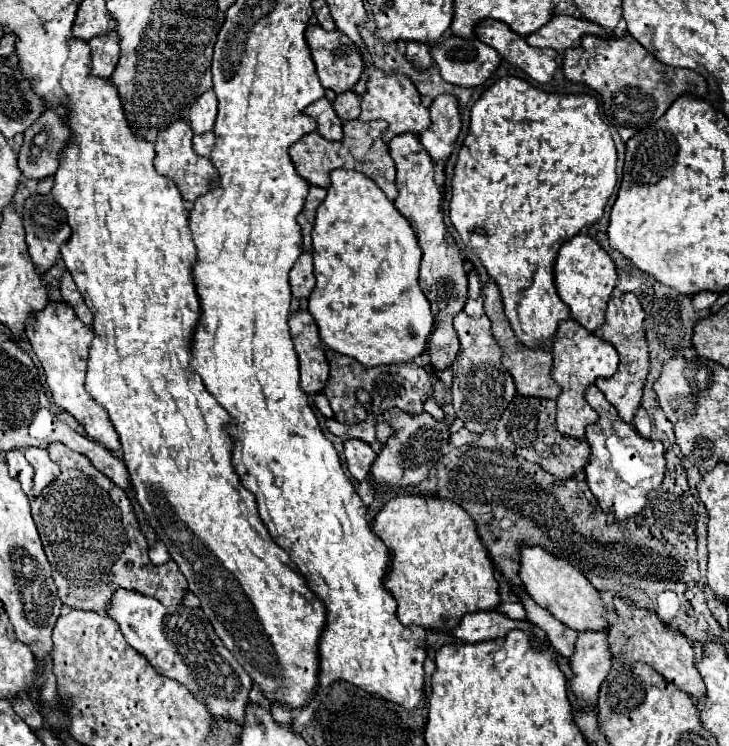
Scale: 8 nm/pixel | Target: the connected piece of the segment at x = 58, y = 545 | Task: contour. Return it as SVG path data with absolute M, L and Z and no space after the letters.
M52 443L48 447L48 455L54 463L62 467L62 473L42 491L40 497L30 501L30 507L46 557L52 565L52 579L58 587L60 601L72 609L104 613L108 609L108 603L112 601L112 591L116 591L116 587L124 587L130 591L138 591L142 595L150 595L158 599L162 605L182 603L188 591L188 583L184 575L180 573L176 563L174 567L158 567L150 563L146 537L140 531L132 503L126 497L124 489L116 487L116 483L100 475L100 471L96 471L96 467L86 459L86 455L74 453L62 443Z

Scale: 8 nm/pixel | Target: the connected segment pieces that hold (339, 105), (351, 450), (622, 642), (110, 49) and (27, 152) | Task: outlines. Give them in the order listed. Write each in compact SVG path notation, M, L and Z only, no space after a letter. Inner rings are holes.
M346 91L336 95L336 99L332 101L332 107L336 111L336 115L344 121L348 119L358 119L360 115L360 97L354 91Z
M348 439L344 441L344 455L346 455L346 467L352 473L356 481L368 479L370 465L376 459L376 453L372 447L360 439Z
M614 597L614 611L618 619L610 625L608 641L612 647L612 655L616 661L632 665L636 661L652 665L666 681L674 683L678 689L686 691L690 697L704 697L704 683L696 669L694 651L690 641L668 623L662 623L658 615L650 609L642 609L626 603L622 597Z
M108 33L108 35L98 35L94 39L88 41L90 49L92 49L92 73L98 77L108 79L118 63L120 57L120 45L118 45L118 37L116 33Z
M50 107L24 133L24 143L18 151L18 167L24 179L42 181L56 173L58 155L70 137L64 115L64 107Z

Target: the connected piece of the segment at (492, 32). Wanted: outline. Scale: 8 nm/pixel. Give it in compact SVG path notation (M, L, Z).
M484 19L474 27L476 39L494 47L502 59L520 67L538 83L548 83L556 71L556 51L536 49L526 43L522 35L516 35L506 23Z

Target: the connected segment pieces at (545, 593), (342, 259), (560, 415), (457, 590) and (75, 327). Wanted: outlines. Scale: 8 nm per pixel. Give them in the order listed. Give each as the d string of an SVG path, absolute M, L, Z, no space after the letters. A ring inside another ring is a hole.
M522 545L520 549L520 579L524 583L526 593L544 609L548 609L558 621L568 625L574 631L598 631L606 629L606 607L598 591L584 579L584 575L572 567L564 559L556 559L552 553L544 551L542 547Z
M334 169L330 179L332 185L318 207L312 229L316 287L308 299L308 311L318 325L318 335L332 351L354 357L364 367L412 361L424 353L434 327L430 303L418 287L418 267L422 259L418 239L410 223L370 177L354 169Z
M566 319L558 325L558 331L554 335L552 355L554 355L552 379L562 387L562 393L556 399L556 403L558 403L558 407L556 407L556 427L562 435L582 439L586 425L598 421L598 413L586 403L584 391L598 377L610 377L612 373L616 373L618 353L608 341L604 341L604 339L596 337L594 333L586 331L574 319Z
M396 495L388 499L376 513L374 533L384 541L390 551L390 571L386 573L384 587L396 597L396 617L404 625L420 625L426 629L452 629L460 617L474 611L492 611L500 603L498 581L488 551L478 537L474 519L456 503L434 495Z
M50 301L42 311L34 313L34 319L26 323L24 331L32 345L32 351L36 353L36 357L44 369L46 383L48 383L54 403L60 405L62 409L66 409L86 429L88 437L92 437L94 441L102 443L104 447L108 447L110 451L116 453L120 449L116 429L110 423L108 413L84 389L88 349L90 349L94 333L76 317L74 309L64 301L62 303Z

